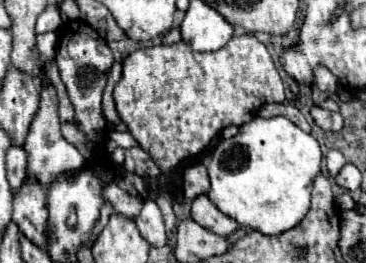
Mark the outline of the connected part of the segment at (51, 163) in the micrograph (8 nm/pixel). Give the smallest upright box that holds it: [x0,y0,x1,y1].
[25,86,85,186]

